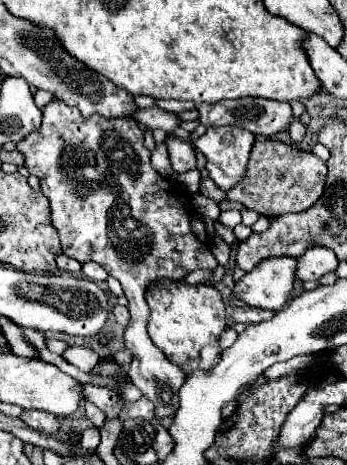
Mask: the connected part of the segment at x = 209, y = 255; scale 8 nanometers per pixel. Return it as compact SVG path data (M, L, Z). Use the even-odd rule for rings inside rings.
M51 101L43 109L41 129L17 143L17 151L25 155L25 167L29 169L29 173L39 177L41 191L51 203L51 217L55 229L59 231L63 253L77 259L79 263L95 261L103 265L105 271L121 283L125 297L129 299L127 309L131 315L129 325L125 327L125 347L133 353L127 375L143 391L143 395L153 401L157 417L175 415L179 407L177 393L187 375L179 365L167 361L167 357L151 343L147 335L150 310L145 300L145 291L153 281L177 281L195 269L217 267L211 245L203 243L193 233L191 225L195 217L195 205L191 201L191 195L177 183L161 177L151 167L151 153L143 147L143 131L139 129L135 119L103 121L103 117L91 117L91 121L87 121L81 117L79 109L71 109L61 101Z

